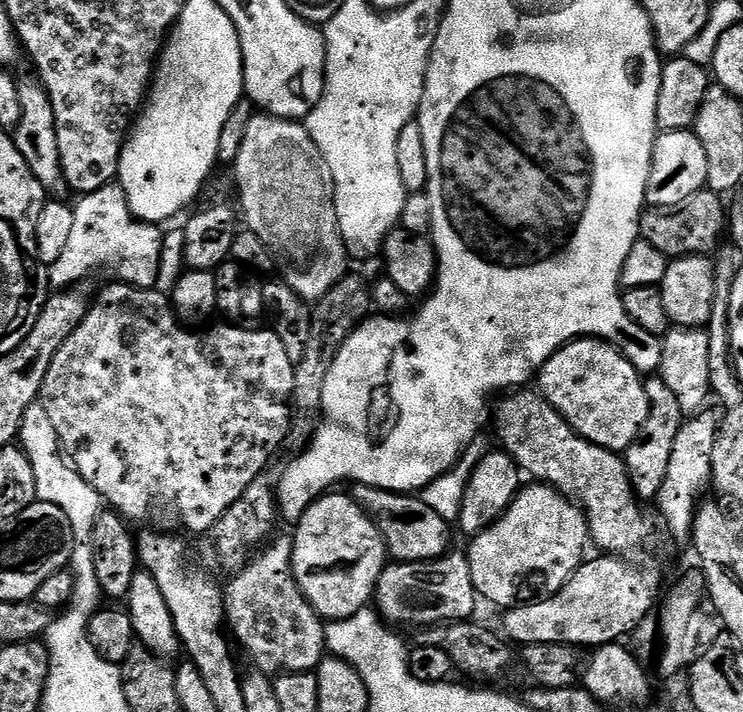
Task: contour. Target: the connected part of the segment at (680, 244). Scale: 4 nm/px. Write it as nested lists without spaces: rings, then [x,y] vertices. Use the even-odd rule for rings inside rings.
[[[696,192],[675,210],[648,210],[640,218],[639,239],[650,242],[654,250],[662,250],[669,258],[703,256],[715,253],[716,243],[726,232],[726,204],[721,193]]]

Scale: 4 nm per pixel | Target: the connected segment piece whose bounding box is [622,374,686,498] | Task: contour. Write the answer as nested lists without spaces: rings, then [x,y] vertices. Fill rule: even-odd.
[[[658,374],[649,375],[644,380],[644,389],[648,399],[648,416],[644,419],[639,436],[622,455],[637,497],[655,498],[662,490],[662,482],[666,482],[666,470],[670,467],[674,438],[678,438],[678,430],[684,425],[686,413],[678,406],[674,390],[670,390],[670,386],[666,386],[666,382]]]

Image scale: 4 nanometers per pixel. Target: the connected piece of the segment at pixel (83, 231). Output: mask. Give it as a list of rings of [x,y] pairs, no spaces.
[[[113,182],[102,186],[93,192],[83,193],[80,201],[75,201],[72,213],[74,214],[74,227],[70,233],[70,239],[66,250],[62,250],[58,262],[50,265],[50,284],[53,289],[63,290],[71,288],[74,284],[87,281],[91,272],[99,268],[109,268],[117,272],[119,279],[125,284],[131,284],[133,288],[155,289],[160,280],[160,263],[164,260],[164,228],[158,224],[145,224],[136,219],[136,215],[130,210],[128,199],[123,196],[124,191],[119,182]]]

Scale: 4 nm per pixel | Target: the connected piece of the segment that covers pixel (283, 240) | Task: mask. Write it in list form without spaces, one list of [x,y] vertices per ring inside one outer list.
[[[267,114],[253,115],[246,128],[246,138],[242,140],[242,150],[234,165],[236,188],[240,191],[242,220],[247,231],[258,234],[258,238],[268,249],[271,259],[280,263],[279,275],[306,301],[321,300],[330,289],[344,279],[349,271],[350,255],[344,244],[338,224],[336,209],[336,187],[326,166],[326,158],[312,141],[307,127],[294,120],[284,120],[280,116]]]

